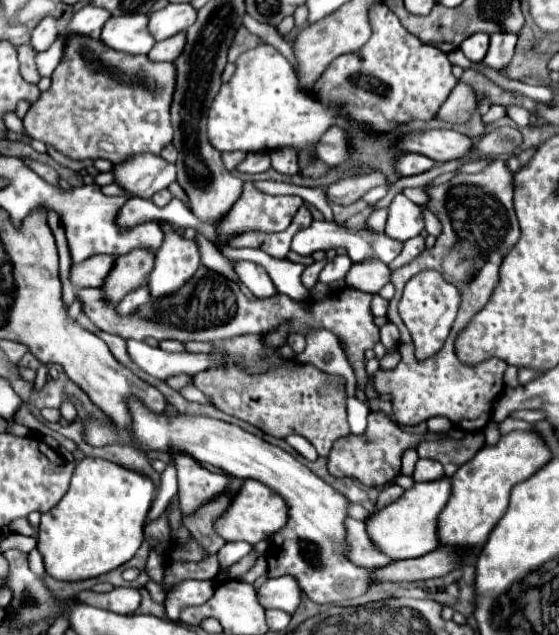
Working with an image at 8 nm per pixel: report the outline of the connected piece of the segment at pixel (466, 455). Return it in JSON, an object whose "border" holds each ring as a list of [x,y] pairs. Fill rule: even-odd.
{"border":[[[466,432],[466,438],[446,438],[440,434],[434,442],[422,442],[418,446],[420,458],[434,458],[444,466],[446,476],[452,476],[464,462],[468,462],[484,446],[482,432]]]}

